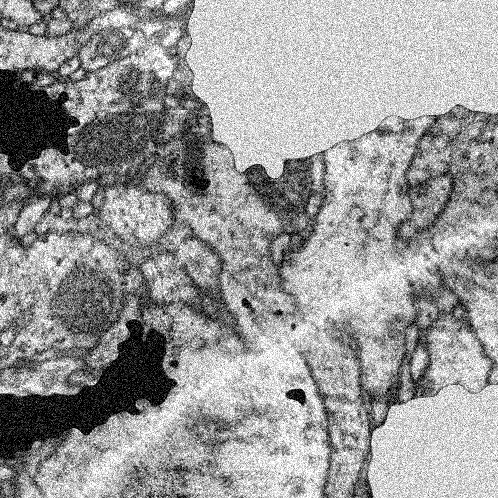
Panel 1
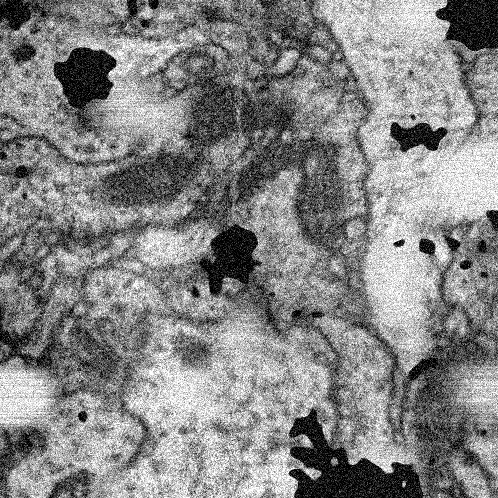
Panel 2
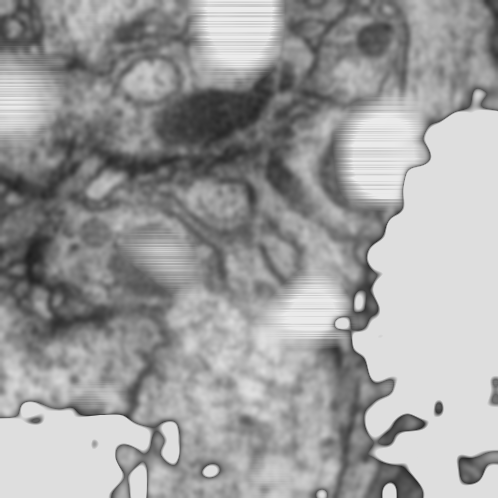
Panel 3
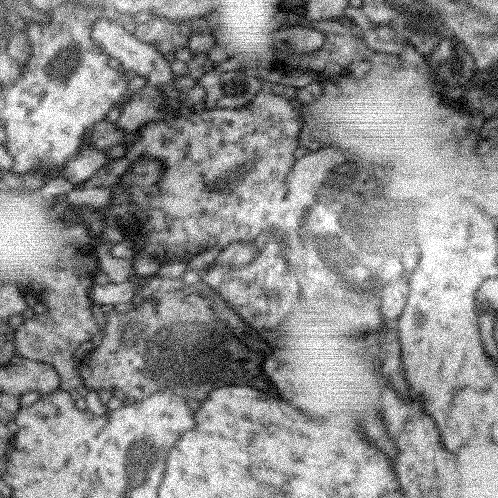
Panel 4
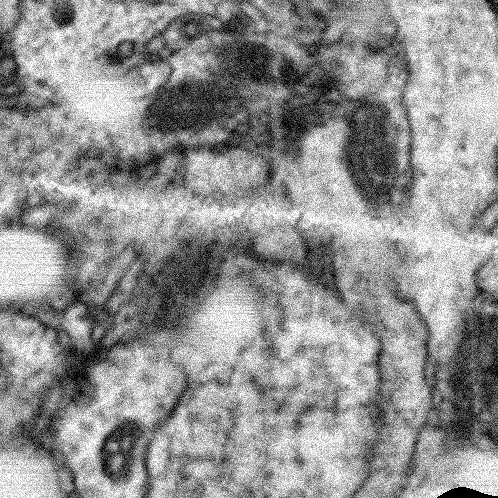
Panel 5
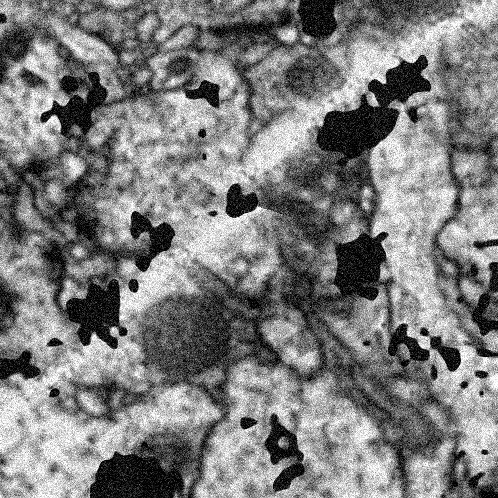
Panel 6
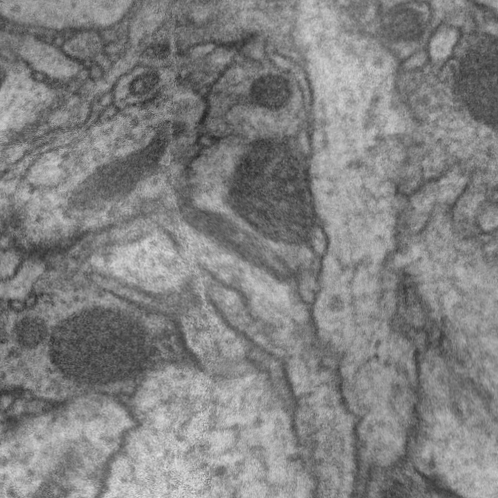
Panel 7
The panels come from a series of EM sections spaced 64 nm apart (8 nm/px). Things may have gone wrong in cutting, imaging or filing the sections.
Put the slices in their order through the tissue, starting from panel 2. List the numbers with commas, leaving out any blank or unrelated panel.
2, 5, 1, 3, 7, 4, 6

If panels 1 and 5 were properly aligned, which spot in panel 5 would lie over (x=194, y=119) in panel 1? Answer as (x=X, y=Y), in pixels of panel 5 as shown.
(x=296, y=105)

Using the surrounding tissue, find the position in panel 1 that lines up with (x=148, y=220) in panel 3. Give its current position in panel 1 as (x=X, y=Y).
(x=78, y=250)

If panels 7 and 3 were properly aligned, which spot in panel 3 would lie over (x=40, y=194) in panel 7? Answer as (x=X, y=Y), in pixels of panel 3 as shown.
(x=135, y=105)

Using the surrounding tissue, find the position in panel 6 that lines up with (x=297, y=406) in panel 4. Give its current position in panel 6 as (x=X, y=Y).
(x=288, y=362)

